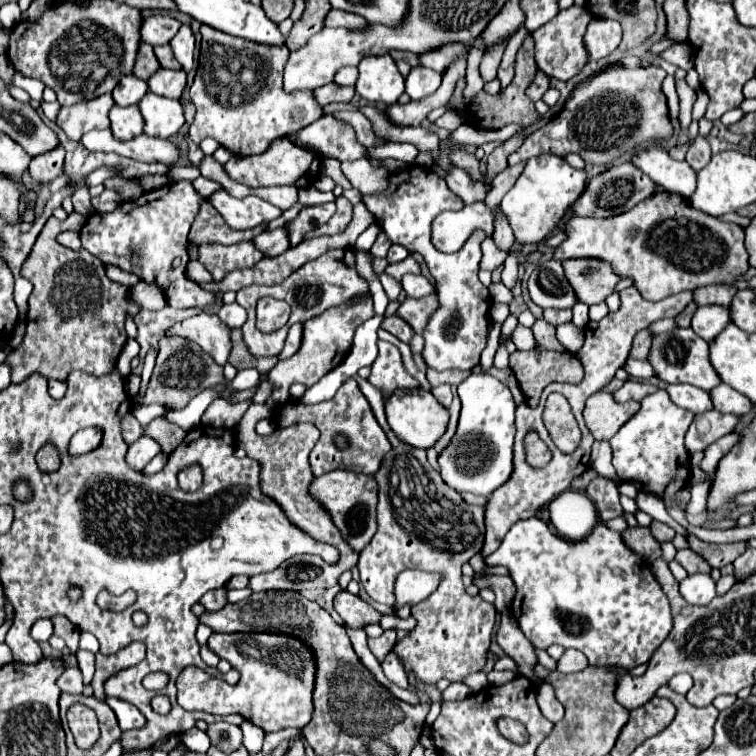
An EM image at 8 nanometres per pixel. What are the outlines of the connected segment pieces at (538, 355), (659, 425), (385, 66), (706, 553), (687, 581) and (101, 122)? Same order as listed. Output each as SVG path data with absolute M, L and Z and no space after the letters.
M537 347L511 353L511 371L517 377L529 407L537 407L541 391L549 383L579 383L583 379L583 365L573 353L559 353L551 349L537 351Z
M657 389L657 393L645 397L641 401L641 409L633 415L609 441L613 449L613 467L621 481L633 483L639 491L653 493L663 499L667 513L681 525L689 525L685 519L685 511L679 507L677 495L687 487L691 465L689 451L683 443L687 427L693 421L693 413L671 403L671 397L665 389Z
M391 55L365 57L359 63L355 91L371 103L393 105L405 93L405 77L399 73Z
M689 539L689 547L695 553L699 553L711 567L717 567L717 569L721 569L727 563L733 563L747 549L747 543L743 543L743 541L739 541L739 543L727 543L727 545L705 543L705 541L699 541L699 545L697 545L697 541L699 539Z
M695 573L681 581L679 591L683 599L691 605L707 605L715 597L715 581L709 575Z
M101 95L91 101L83 101L71 107L61 107L57 125L67 137L79 141L83 133L91 129L109 129L109 111L115 105L111 95Z

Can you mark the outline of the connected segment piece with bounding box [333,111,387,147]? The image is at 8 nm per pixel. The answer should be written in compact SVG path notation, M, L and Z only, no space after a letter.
M341 111L341 113L333 113L337 119L343 119L347 123L351 123L355 127L357 139L359 143L363 143L365 147L377 147L377 145L385 145L385 139L379 139L371 127L371 121L361 113L361 111Z

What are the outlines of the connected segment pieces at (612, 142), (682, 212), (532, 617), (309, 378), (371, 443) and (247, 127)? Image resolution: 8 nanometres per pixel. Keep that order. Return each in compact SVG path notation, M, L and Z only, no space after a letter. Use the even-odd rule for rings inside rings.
M613 63L607 65L605 69L601 69L599 73L595 73L593 77L581 81L573 91L569 101L565 103L563 111L559 113L557 119L549 119L545 125L541 125L539 129L535 129L525 143L509 157L509 165L517 165L521 161L527 161L531 157L543 155L543 153L553 153L557 157L567 157L569 153L577 153L585 163L591 165L611 165L613 161L617 161L619 157L623 157L623 153L631 153L635 149L639 149L641 145L649 143L649 141L665 141L673 137L673 125L669 119L669 107L667 107L667 97L661 91L663 79L667 77L667 73L659 67L647 67L647 69L629 69L623 63ZM565 119L567 123L567 135L565 137L555 137L553 125L555 121Z
M653 193L645 201L637 203L631 211L621 213L617 217L607 219L591 219L591 217L573 217L567 223L567 241L555 249L555 259L575 259L575 257L599 257L613 265L615 273L621 277L631 277L641 295L649 301L659 301L673 293L681 293L687 289L699 289L703 285L713 283L735 283L737 277L745 275L749 269L749 255L745 249L745 231L737 223L725 223L711 215L703 215L703 211L695 211L681 195L673 193Z
M537 517L523 519L511 527L499 549L487 555L484 561L487 567L509 567L511 579L517 587L511 611L525 637L539 649L559 643L563 647L583 651L589 665L623 665L633 669L647 663L671 631L673 623L669 601L649 565L623 543L621 533L607 529L603 523L595 525L585 539L571 543L555 535L545 521Z
M361 299L361 301L355 301L355 303L349 301L345 305L331 307L323 315L305 321L303 323L301 349L291 359L279 361L273 367L273 371L269 373L269 383L273 385L273 393L271 393L271 403L273 405L269 405L269 407L285 403L289 399L289 387L293 383L303 383L305 387L311 387L323 375L327 375L327 371L331 371L339 363L343 363L343 359L347 357L347 351L351 349L355 327L359 327L359 323L367 321L369 317L373 317L373 301L371 299Z
M347 379L337 395L331 401L323 401L319 405L301 405L301 403L285 403L283 407L279 407L277 411L277 427L287 427L293 423L313 423L319 427L321 431L321 439L317 441L317 445L311 451L309 463L315 475L323 475L329 473L333 469L349 469L355 473L367 473L367 475L375 475L375 471L379 471L383 457L391 451L391 443L387 439L387 435L383 433L381 425L377 423L375 415L371 413L371 407L367 403L367 399L363 397L363 393L359 391L355 379ZM343 433L349 437L349 447L345 451L335 449L333 445L333 435Z
M201 25L201 35L199 69L191 87L191 99L197 105L195 121L189 127L191 141L201 143L201 139L213 137L235 155L261 155L275 139L295 133L323 115L311 91L283 91L287 47L251 43L207 25Z

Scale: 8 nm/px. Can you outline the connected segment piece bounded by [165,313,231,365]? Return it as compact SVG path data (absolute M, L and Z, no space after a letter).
M199 313L185 321L171 325L165 331L167 337L181 337L191 343L197 343L205 353L209 353L219 365L227 363L231 341L229 327L219 321L215 313Z

